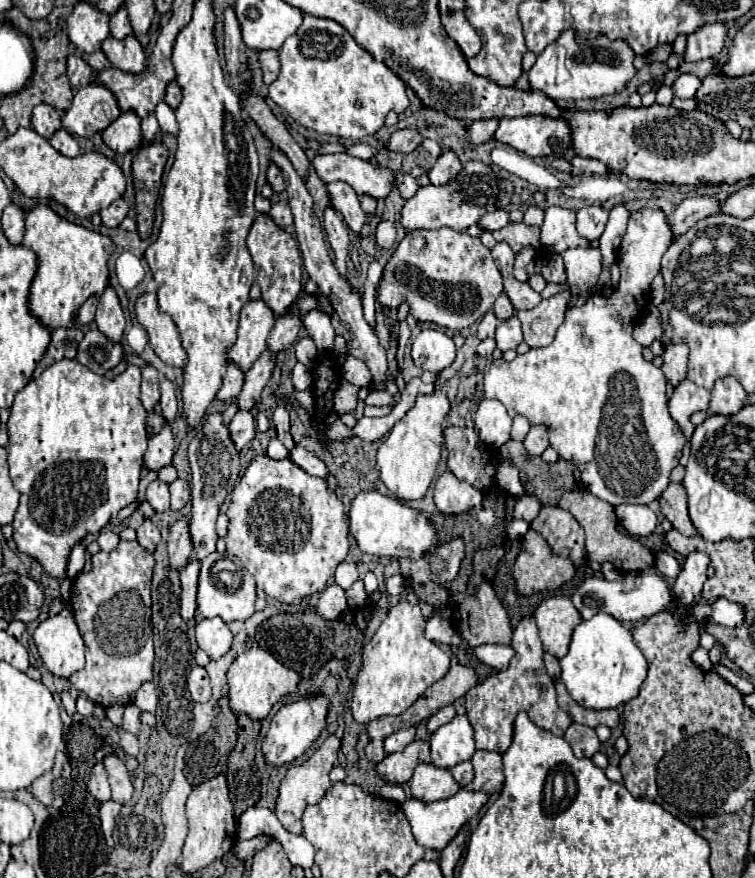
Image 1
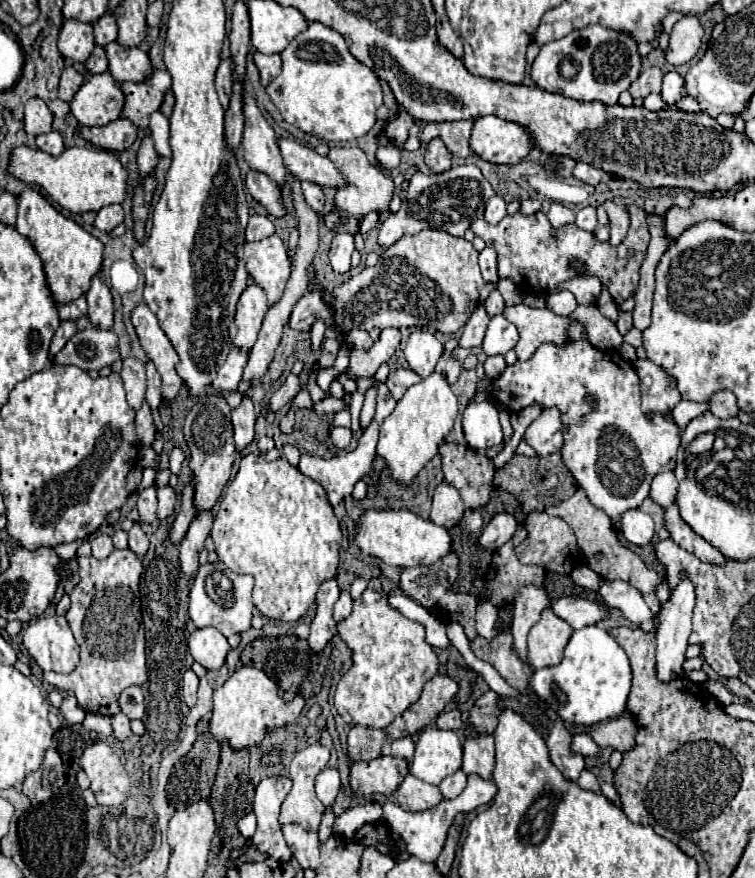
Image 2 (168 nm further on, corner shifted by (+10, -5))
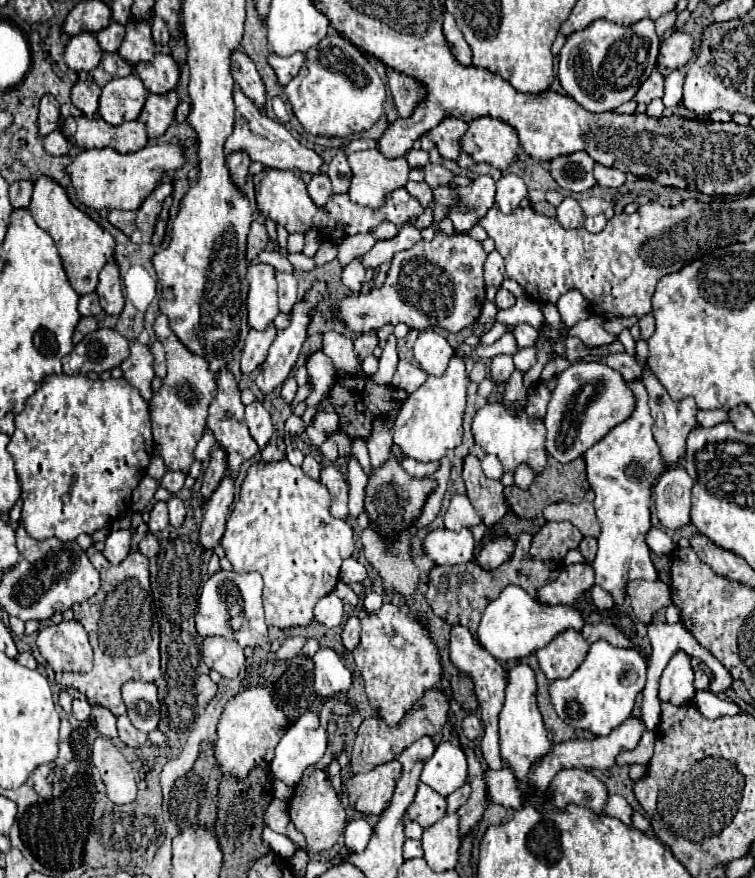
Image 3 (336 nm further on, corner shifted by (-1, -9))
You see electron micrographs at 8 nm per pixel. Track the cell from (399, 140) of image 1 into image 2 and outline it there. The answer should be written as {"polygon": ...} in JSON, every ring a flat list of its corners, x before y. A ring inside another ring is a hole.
{"polygon":[[399,108,397,118,395,118,393,122,389,122,389,124,387,124,385,134,389,136,389,142,391,142,395,148,403,150,405,140,407,140,407,136,409,136,411,128,413,128,413,118,411,118,403,108]]}

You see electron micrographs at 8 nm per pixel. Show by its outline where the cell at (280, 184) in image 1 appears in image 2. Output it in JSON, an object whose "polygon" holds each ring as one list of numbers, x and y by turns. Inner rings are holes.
{"polygon":[[251,170,245,178,245,184,247,184,247,190,251,192,251,196,261,206,265,206,265,210,271,216,283,216,285,214,281,208,281,190,269,180,269,176,265,176,263,172]]}

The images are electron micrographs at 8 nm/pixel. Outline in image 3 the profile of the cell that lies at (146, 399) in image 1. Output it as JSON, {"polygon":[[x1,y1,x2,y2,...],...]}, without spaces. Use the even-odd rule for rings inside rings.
{"polygon":[[130,340,130,356,120,364,124,372,124,380,128,380,132,386,136,386,146,402,152,398,152,370,154,358,150,354,150,348,140,344,138,340]]}

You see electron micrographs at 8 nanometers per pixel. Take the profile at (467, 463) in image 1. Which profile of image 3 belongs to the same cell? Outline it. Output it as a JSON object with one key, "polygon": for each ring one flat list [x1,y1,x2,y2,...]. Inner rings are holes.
{"polygon":[[466,456,462,478,466,484,466,496,480,514,482,522,488,528,498,524,508,512,504,504,504,486,496,480,490,482,484,476,480,460,476,456]]}

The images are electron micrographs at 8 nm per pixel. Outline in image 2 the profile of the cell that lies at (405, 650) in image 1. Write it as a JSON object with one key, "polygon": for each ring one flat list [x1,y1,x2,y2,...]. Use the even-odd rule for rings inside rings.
{"polygon":[[365,590,361,598,353,600,351,616,339,622,337,628,353,652,353,666,341,676,335,690,339,716,351,726,389,726,395,716,419,700,423,684,437,674,439,662,425,642,425,626,391,608,383,594]]}

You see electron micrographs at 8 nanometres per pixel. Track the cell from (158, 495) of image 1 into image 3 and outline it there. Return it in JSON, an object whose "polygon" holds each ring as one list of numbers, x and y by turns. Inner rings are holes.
{"polygon":[[156,502,152,512,150,512,150,522,148,528,150,532,160,532,168,526,168,510,166,510,166,502]]}

